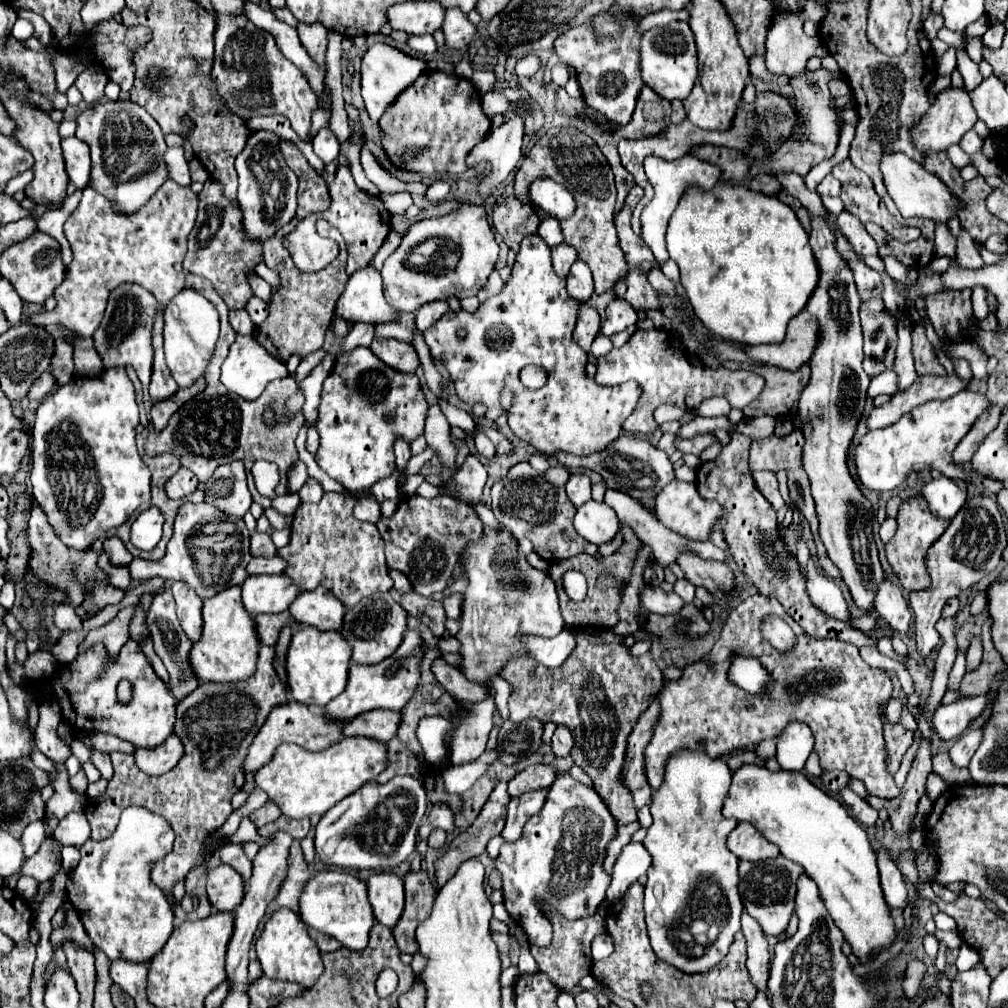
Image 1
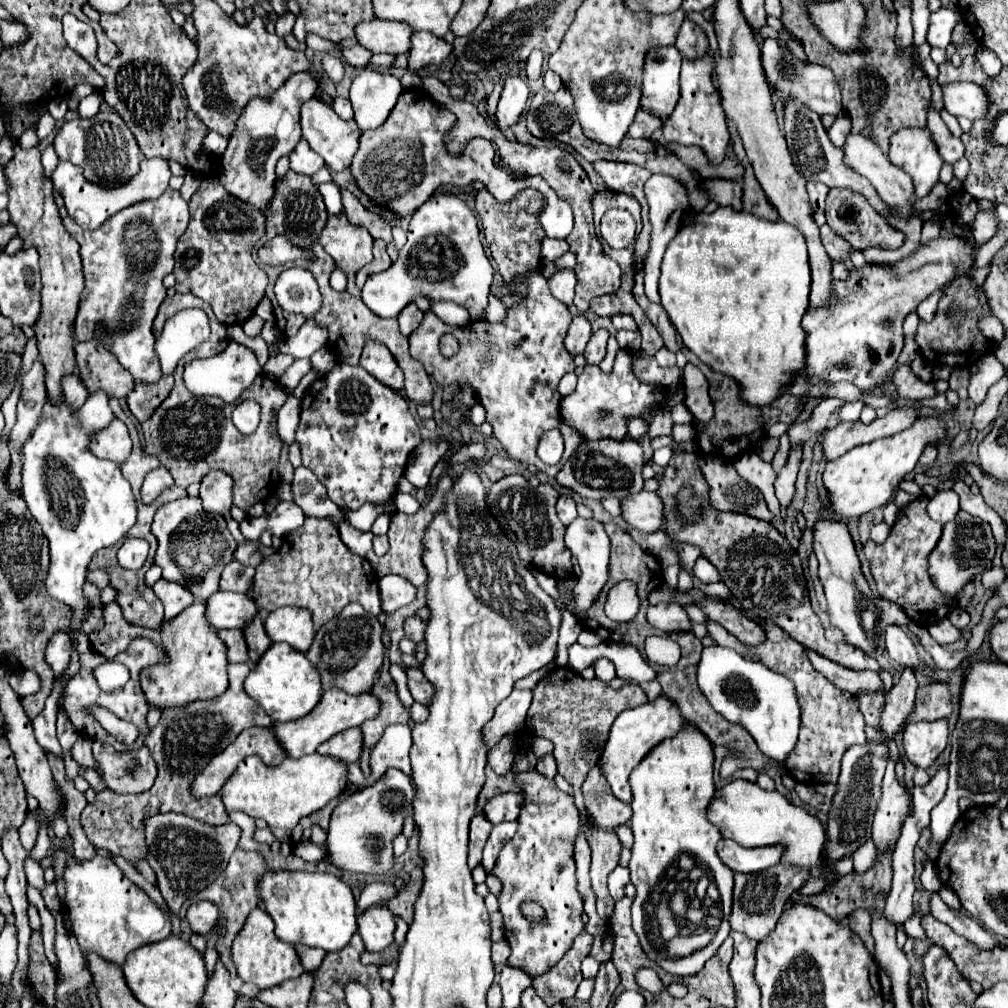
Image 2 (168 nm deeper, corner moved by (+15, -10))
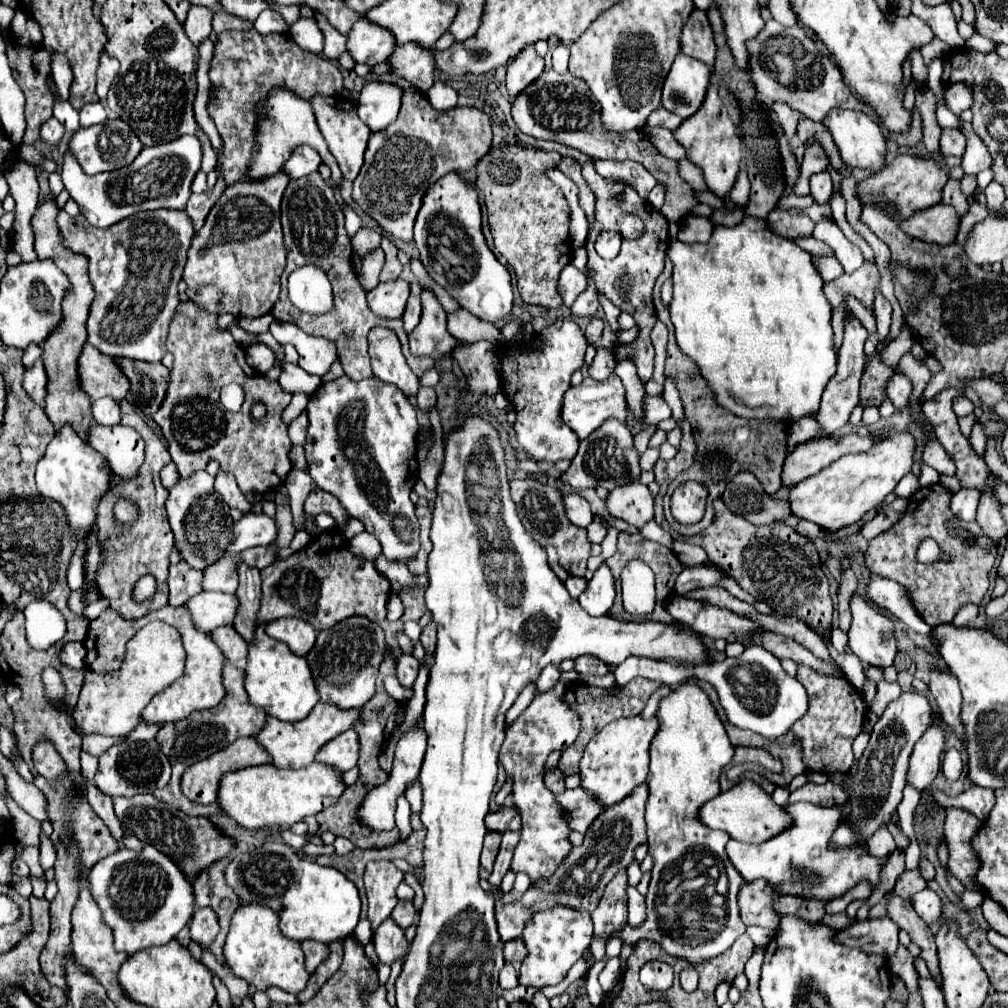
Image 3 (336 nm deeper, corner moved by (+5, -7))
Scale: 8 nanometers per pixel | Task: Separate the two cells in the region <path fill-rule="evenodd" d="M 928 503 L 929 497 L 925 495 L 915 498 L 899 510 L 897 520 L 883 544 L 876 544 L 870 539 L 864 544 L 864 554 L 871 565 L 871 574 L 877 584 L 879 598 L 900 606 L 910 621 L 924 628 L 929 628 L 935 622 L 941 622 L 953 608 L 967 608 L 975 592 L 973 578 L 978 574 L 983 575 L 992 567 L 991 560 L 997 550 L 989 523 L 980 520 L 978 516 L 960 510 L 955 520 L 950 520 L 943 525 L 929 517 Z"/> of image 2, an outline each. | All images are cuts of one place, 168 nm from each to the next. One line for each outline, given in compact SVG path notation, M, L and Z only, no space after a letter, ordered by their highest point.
M925 495L915 498L899 510L897 520L883 544L876 544L870 539L864 544L864 554L871 565L871 574L877 584L879 598L900 606L910 621L924 628L929 628L935 622L941 622L953 608L967 608L975 592L973 581L969 581L956 596L946 596L930 579L929 555L942 536L943 524L929 517L928 503L929 497Z
M960 510L955 520L943 525L942 536L933 552L929 555L929 575L935 586L946 596L956 596L965 584L978 574L992 567L991 560L997 547L989 523Z

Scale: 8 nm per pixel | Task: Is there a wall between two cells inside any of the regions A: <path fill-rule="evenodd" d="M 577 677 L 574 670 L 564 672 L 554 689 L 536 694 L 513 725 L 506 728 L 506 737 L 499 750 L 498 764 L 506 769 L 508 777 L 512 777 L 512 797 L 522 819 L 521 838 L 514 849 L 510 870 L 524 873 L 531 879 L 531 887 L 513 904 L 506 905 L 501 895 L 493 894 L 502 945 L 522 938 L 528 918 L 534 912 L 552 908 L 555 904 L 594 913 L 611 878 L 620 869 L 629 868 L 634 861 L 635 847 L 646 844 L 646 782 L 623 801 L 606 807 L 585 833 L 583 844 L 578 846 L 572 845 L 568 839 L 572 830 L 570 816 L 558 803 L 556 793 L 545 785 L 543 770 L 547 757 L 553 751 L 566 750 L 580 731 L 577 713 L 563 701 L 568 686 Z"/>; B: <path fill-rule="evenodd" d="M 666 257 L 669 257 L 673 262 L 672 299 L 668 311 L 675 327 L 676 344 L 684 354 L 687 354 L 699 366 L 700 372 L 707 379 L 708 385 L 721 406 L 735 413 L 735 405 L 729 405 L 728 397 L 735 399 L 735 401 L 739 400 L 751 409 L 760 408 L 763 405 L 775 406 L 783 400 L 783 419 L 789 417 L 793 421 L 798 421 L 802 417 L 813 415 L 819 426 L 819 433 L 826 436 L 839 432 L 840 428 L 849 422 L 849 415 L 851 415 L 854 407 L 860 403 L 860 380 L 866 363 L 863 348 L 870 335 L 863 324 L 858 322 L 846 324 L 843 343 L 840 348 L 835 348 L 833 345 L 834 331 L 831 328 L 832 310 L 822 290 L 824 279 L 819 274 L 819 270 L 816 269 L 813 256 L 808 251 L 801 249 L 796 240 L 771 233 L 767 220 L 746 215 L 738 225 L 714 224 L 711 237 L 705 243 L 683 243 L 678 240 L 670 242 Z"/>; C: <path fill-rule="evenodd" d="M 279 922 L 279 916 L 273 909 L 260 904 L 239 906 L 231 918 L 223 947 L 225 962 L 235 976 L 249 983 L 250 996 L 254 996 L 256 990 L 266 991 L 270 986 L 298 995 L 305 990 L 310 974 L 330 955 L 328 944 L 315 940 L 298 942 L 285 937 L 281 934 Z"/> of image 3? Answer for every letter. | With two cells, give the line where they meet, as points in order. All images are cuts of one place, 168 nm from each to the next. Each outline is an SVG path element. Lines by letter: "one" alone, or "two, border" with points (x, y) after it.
A: two, border (574, 846), (558, 866), (553, 876), (549, 879), (541, 879), (531, 886)
B: two, border (837, 349), (834, 373), (824, 386), (818, 408), (813, 415)
C: two, border (301, 942), (300, 947), (304, 954), (304, 967), (309, 974)

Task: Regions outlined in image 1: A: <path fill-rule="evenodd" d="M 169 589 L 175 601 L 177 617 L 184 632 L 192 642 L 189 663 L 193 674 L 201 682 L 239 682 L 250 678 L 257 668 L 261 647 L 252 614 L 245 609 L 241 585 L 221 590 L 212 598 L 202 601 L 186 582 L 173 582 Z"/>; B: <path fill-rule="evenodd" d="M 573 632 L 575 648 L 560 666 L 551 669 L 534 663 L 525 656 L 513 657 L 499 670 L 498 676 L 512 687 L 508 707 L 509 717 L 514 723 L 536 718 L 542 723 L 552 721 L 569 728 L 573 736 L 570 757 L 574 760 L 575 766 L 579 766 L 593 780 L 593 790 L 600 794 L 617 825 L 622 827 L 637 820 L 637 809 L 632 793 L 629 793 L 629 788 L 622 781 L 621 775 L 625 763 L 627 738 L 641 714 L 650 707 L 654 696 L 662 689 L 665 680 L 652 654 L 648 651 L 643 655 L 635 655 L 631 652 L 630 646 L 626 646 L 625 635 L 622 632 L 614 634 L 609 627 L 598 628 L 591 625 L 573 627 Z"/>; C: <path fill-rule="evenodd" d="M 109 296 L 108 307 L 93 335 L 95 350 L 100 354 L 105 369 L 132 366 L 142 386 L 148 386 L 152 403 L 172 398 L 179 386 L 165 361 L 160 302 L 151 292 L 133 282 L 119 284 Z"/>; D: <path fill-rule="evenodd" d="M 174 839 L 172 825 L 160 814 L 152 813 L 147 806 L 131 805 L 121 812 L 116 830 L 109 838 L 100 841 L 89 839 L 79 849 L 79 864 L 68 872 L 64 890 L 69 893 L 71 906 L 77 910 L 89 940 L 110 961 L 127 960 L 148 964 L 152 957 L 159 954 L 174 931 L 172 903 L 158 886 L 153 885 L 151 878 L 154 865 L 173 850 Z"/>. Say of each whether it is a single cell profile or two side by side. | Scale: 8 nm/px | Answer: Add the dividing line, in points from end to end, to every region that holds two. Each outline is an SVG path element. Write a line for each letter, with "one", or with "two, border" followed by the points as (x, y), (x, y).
A: two, border (203, 601), (200, 636), (193, 642)
B: one
C: two, border (161, 312), (153, 318), (151, 331), (152, 368), (148, 385)
D: one

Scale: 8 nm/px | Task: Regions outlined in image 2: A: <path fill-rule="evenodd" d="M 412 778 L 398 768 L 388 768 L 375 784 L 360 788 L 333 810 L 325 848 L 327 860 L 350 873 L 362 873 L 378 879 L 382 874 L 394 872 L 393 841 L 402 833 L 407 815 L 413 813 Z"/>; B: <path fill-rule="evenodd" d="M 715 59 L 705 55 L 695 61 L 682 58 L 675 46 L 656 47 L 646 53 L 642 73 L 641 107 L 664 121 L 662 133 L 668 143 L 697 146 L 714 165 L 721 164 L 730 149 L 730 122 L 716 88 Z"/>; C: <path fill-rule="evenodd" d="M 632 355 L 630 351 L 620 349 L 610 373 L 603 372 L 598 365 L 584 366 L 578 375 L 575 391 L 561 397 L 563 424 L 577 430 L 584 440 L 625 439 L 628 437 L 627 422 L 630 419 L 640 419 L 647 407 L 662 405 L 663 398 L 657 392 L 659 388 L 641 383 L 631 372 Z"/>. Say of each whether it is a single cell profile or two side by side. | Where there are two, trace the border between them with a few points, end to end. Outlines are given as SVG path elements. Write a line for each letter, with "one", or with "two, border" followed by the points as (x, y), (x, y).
A: one
B: two, border (683, 58), (679, 73), (679, 97), (672, 112), (663, 120)
C: one

